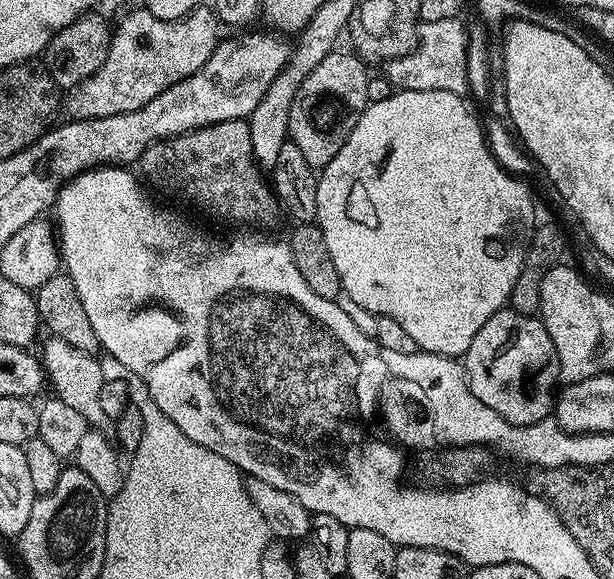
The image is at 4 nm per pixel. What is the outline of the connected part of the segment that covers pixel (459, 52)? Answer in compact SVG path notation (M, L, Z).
M451 16L442 22L421 23L418 29L416 48L402 58L389 60L386 77L393 89L406 90L446 90L455 96L469 95L467 54L469 29L463 19Z

